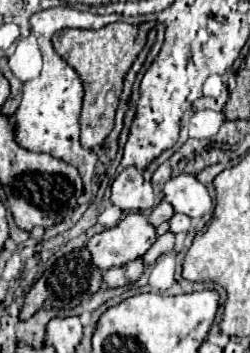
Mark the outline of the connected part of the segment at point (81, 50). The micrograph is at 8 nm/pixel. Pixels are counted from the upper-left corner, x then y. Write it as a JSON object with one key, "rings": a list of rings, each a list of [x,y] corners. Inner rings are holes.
{"rings":[[[110,23],[96,31],[82,29],[62,29],[52,37],[56,53],[76,69],[84,83],[84,107],[80,117],[80,143],[82,147],[102,145],[114,127],[116,107],[122,95],[122,83],[138,53],[142,51],[142,41],[138,41],[140,29],[130,23]]]}

